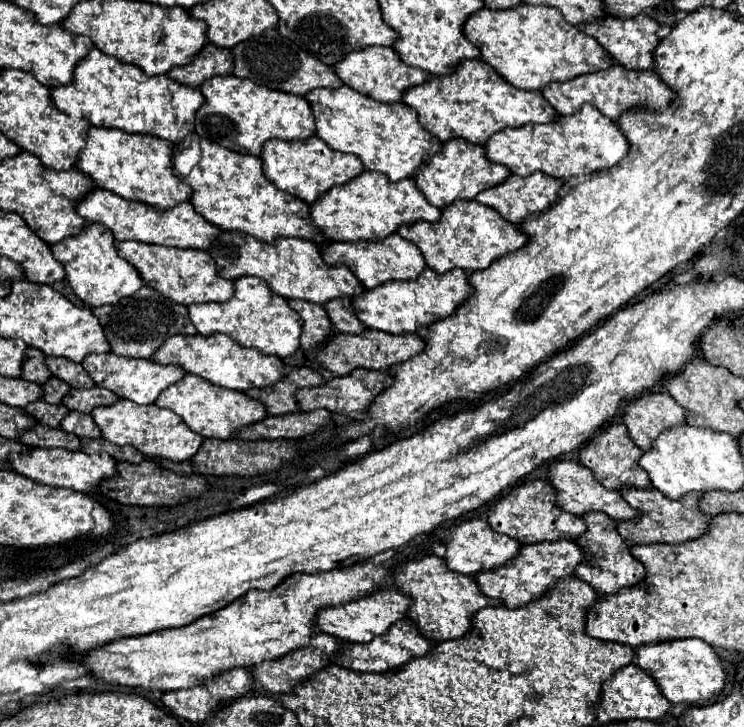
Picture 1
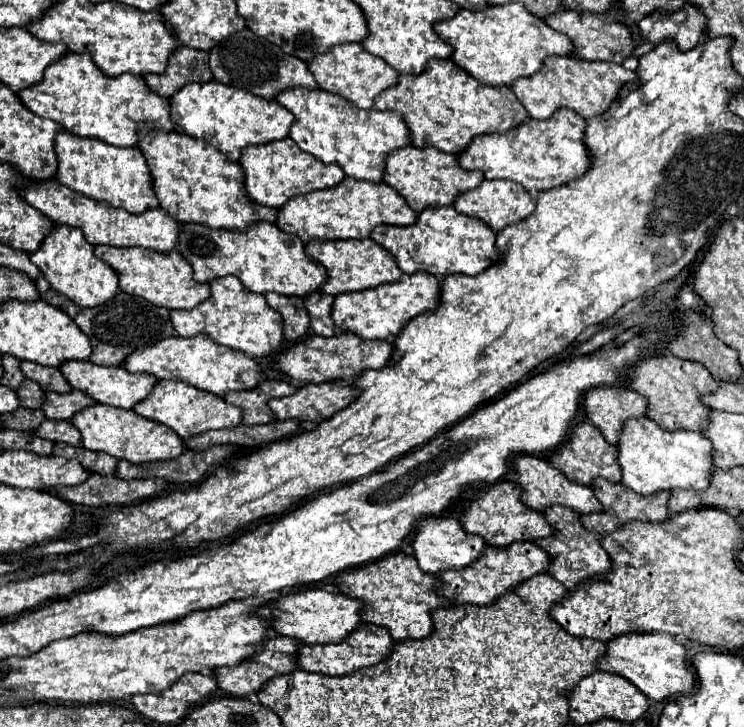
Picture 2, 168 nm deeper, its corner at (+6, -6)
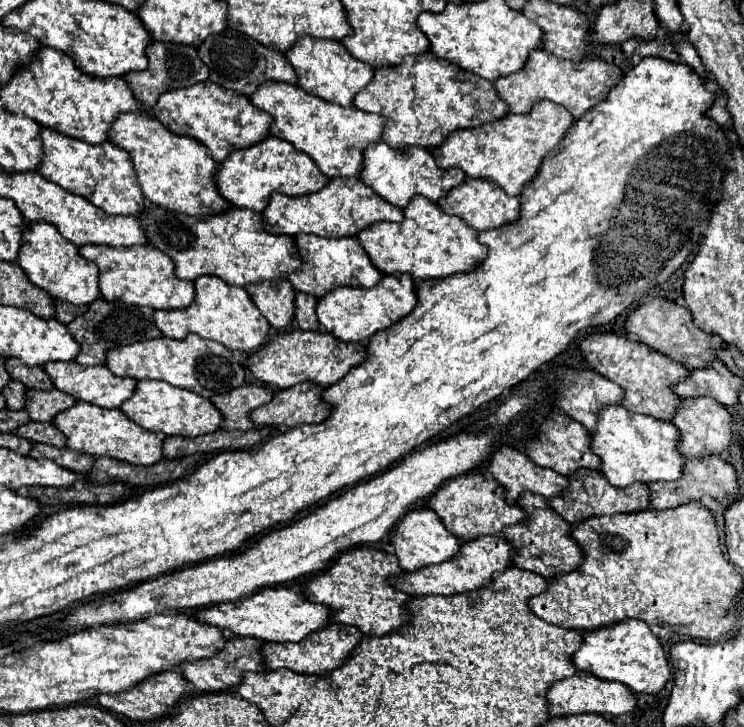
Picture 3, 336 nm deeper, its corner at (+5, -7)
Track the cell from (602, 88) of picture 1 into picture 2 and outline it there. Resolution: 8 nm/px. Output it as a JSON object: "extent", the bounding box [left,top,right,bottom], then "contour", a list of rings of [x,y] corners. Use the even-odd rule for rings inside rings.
{"extent":[512,56,636,120],"contour":[[[552,56],[546,58],[542,70],[528,78],[516,80],[516,84],[512,84],[512,90],[520,98],[528,114],[536,120],[546,120],[560,108],[576,110],[580,116],[588,120],[604,114],[610,108],[610,104],[618,98],[620,90],[626,84],[636,86],[636,82],[636,72],[626,70],[622,64],[588,62],[574,56]]]}

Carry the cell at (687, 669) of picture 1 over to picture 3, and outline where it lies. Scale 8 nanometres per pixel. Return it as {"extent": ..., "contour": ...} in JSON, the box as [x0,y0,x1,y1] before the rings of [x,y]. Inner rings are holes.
{"extent":[571,619,671,693],"contour":[[[623,619],[619,623],[607,625],[607,627],[599,627],[593,631],[585,631],[583,633],[583,645],[571,655],[571,663],[587,673],[593,673],[605,681],[619,681],[623,685],[627,685],[629,689],[637,691],[637,693],[659,693],[667,679],[671,677],[671,669],[669,669],[669,661],[667,655],[659,643],[659,639],[649,631],[649,625],[645,621],[639,619]]]}

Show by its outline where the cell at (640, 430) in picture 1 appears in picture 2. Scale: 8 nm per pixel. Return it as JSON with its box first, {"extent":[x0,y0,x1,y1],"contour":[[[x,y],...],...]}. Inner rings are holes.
{"extent":[584,386,648,446],"contour":[[[626,386],[594,388],[584,398],[584,408],[594,426],[598,426],[604,438],[616,446],[620,440],[624,422],[628,418],[648,418],[648,402]]]}

